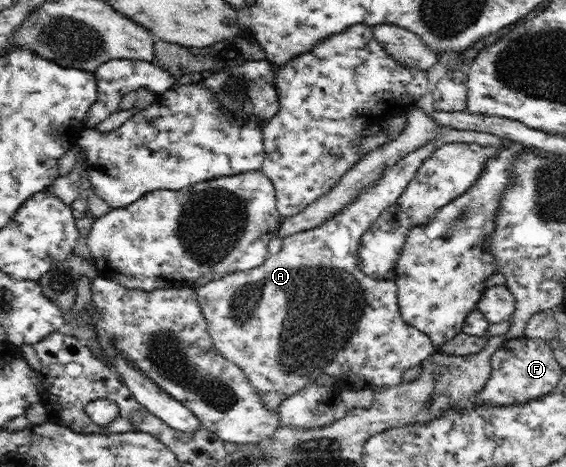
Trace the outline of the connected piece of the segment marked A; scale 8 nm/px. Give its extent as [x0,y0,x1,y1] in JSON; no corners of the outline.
[193,141,437,395]

